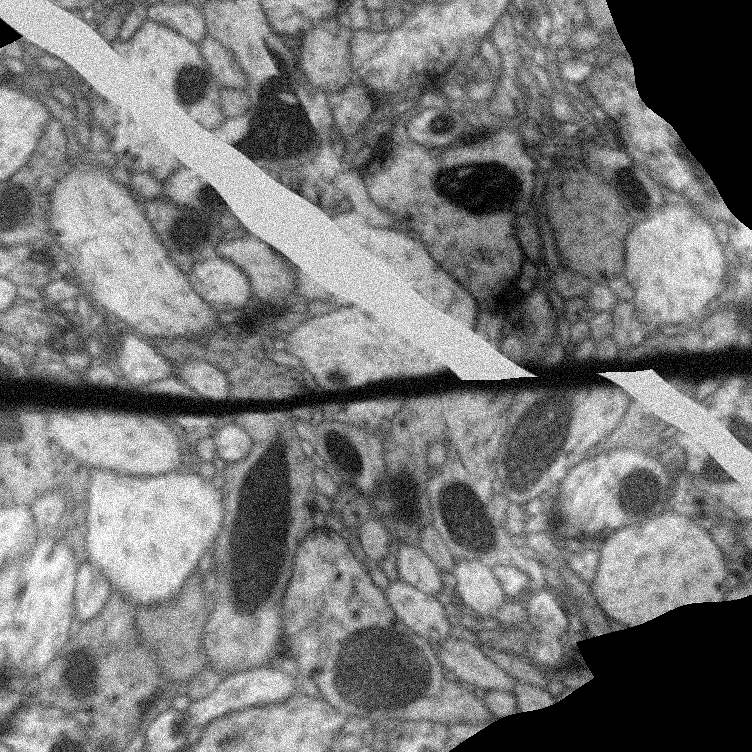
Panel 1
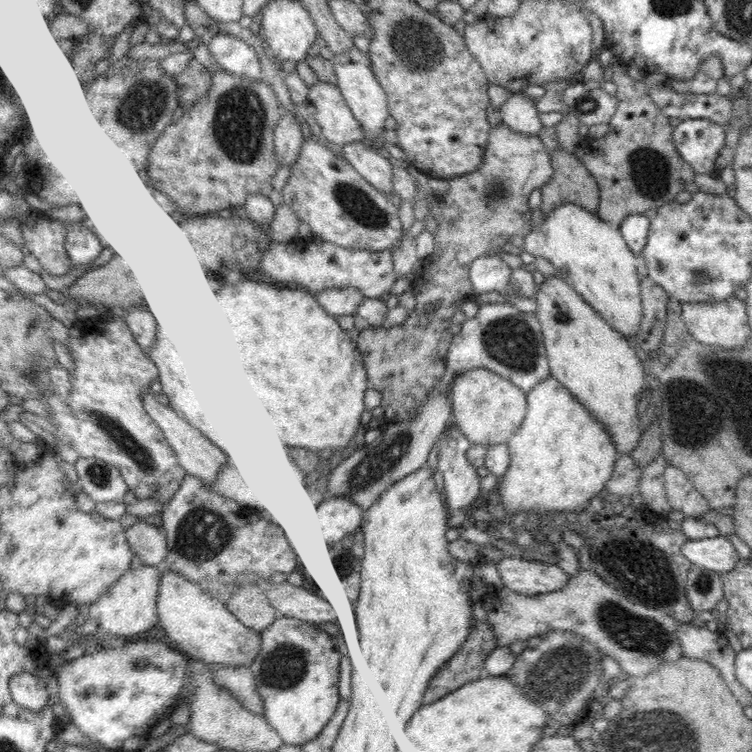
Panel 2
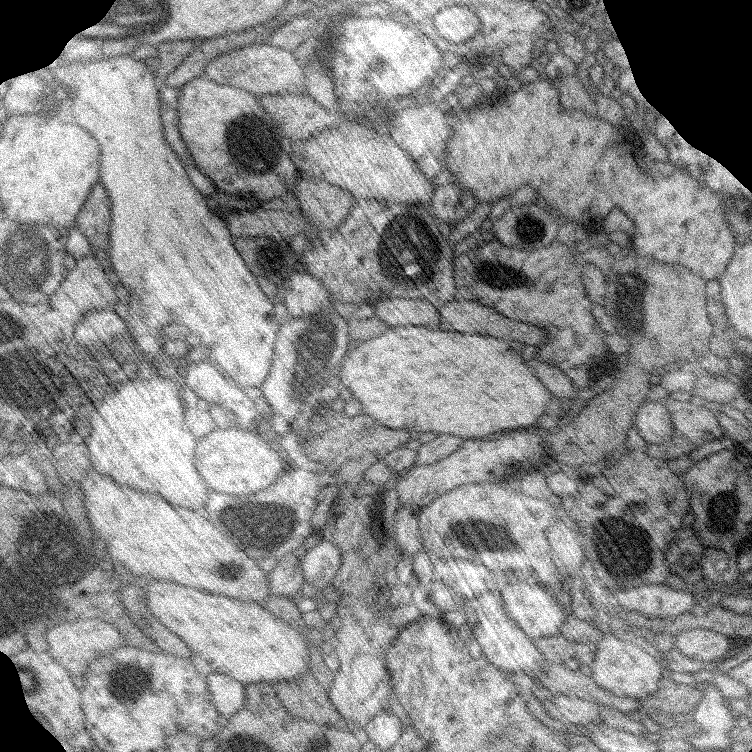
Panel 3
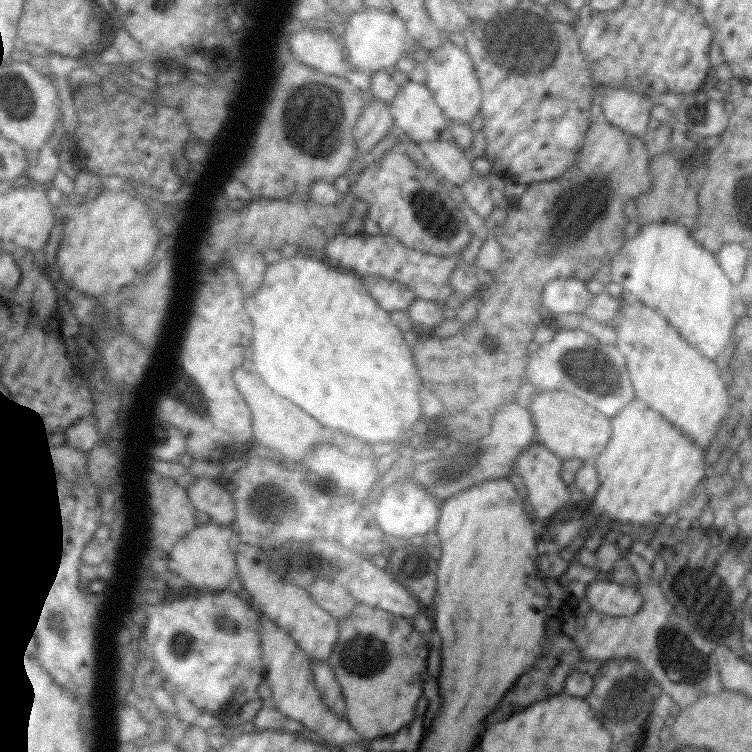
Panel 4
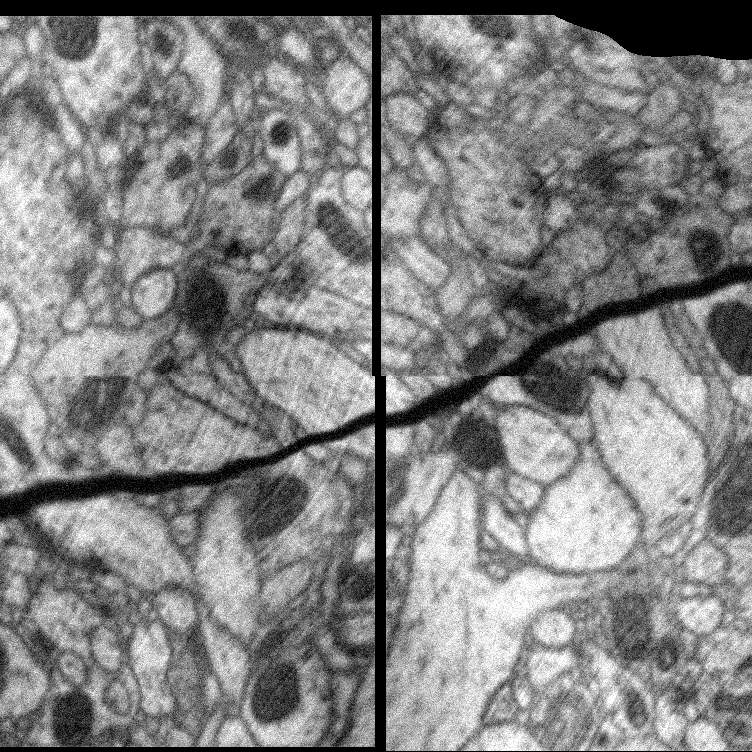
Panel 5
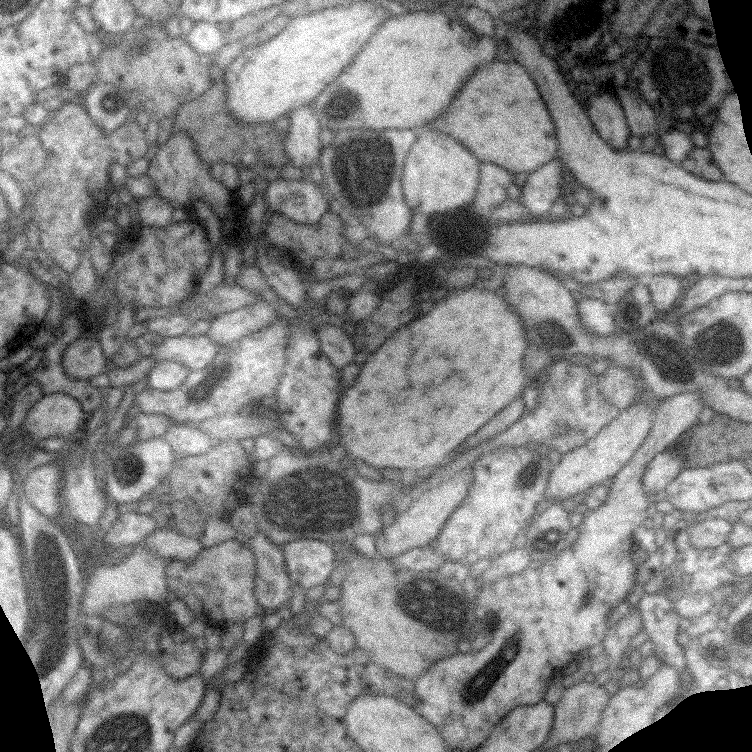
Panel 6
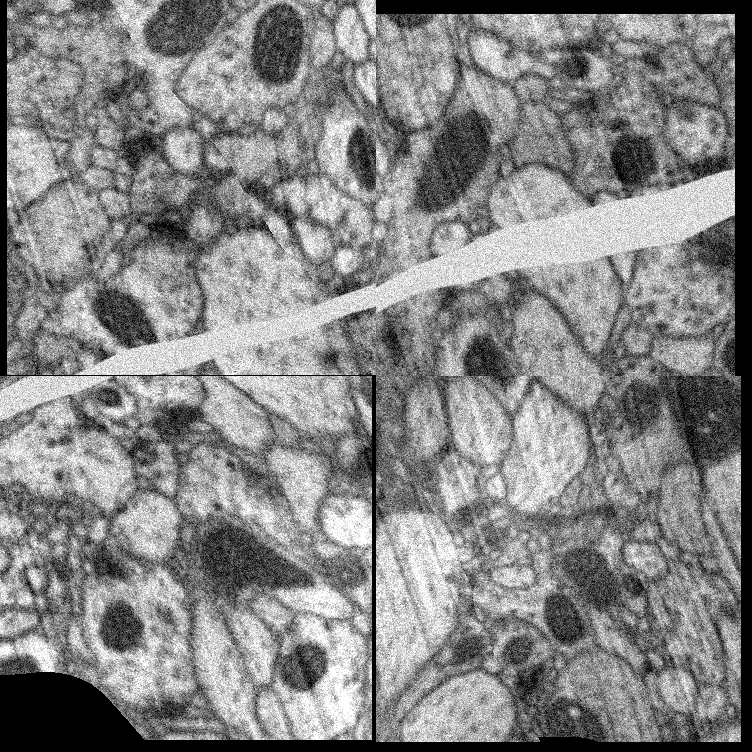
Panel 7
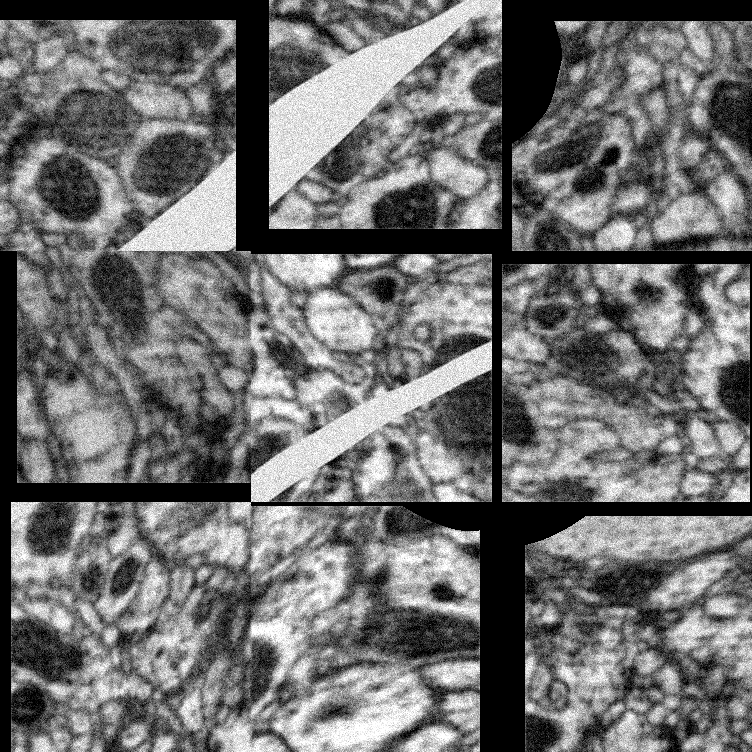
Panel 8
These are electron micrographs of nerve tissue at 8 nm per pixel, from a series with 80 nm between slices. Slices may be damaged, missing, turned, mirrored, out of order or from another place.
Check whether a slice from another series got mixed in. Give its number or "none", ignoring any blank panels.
8

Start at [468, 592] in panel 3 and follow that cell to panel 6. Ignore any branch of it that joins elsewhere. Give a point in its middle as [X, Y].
[225, 329]

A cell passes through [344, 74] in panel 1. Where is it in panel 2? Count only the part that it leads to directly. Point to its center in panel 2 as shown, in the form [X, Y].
[127, 606]

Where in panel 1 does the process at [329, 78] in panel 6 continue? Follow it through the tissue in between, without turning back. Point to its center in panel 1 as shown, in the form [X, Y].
[168, 528]

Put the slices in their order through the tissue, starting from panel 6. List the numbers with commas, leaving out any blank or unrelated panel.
6, 5, 3, 2, 4, 7, 1

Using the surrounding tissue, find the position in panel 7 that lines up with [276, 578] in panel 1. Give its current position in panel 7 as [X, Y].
[450, 114]

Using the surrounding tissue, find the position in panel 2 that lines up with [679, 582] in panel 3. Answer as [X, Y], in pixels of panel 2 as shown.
[208, 69]

